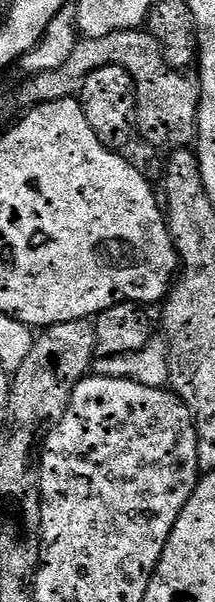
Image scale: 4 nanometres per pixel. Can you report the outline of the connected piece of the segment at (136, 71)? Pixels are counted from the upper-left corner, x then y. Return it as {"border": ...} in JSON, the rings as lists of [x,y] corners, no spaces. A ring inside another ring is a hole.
{"border":[[[145,29],[118,31],[104,38],[82,38],[74,47],[72,56],[60,69],[47,70],[30,76],[26,80],[27,83],[20,89],[17,101],[24,106],[23,108],[29,109],[37,104],[53,100],[74,98],[89,73],[95,72],[97,68],[107,67],[109,64],[125,68],[134,79],[135,96],[137,97],[136,132],[141,139],[143,137],[144,141],[153,147],[167,147],[166,149],[170,150],[185,149],[194,144],[196,113],[199,111],[199,86],[192,78],[190,80],[185,76],[187,74],[165,61],[156,39]]]}

